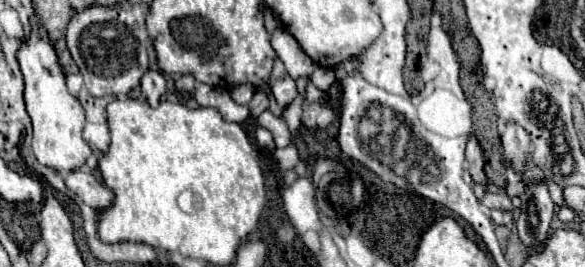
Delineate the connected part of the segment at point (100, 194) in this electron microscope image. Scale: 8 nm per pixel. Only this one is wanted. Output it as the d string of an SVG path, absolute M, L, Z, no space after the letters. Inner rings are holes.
M81 168L77 172L67 172L65 184L71 192L75 192L85 204L89 204L95 210L107 208L113 200L113 192L101 182L97 182L97 178L91 172L85 172Z

